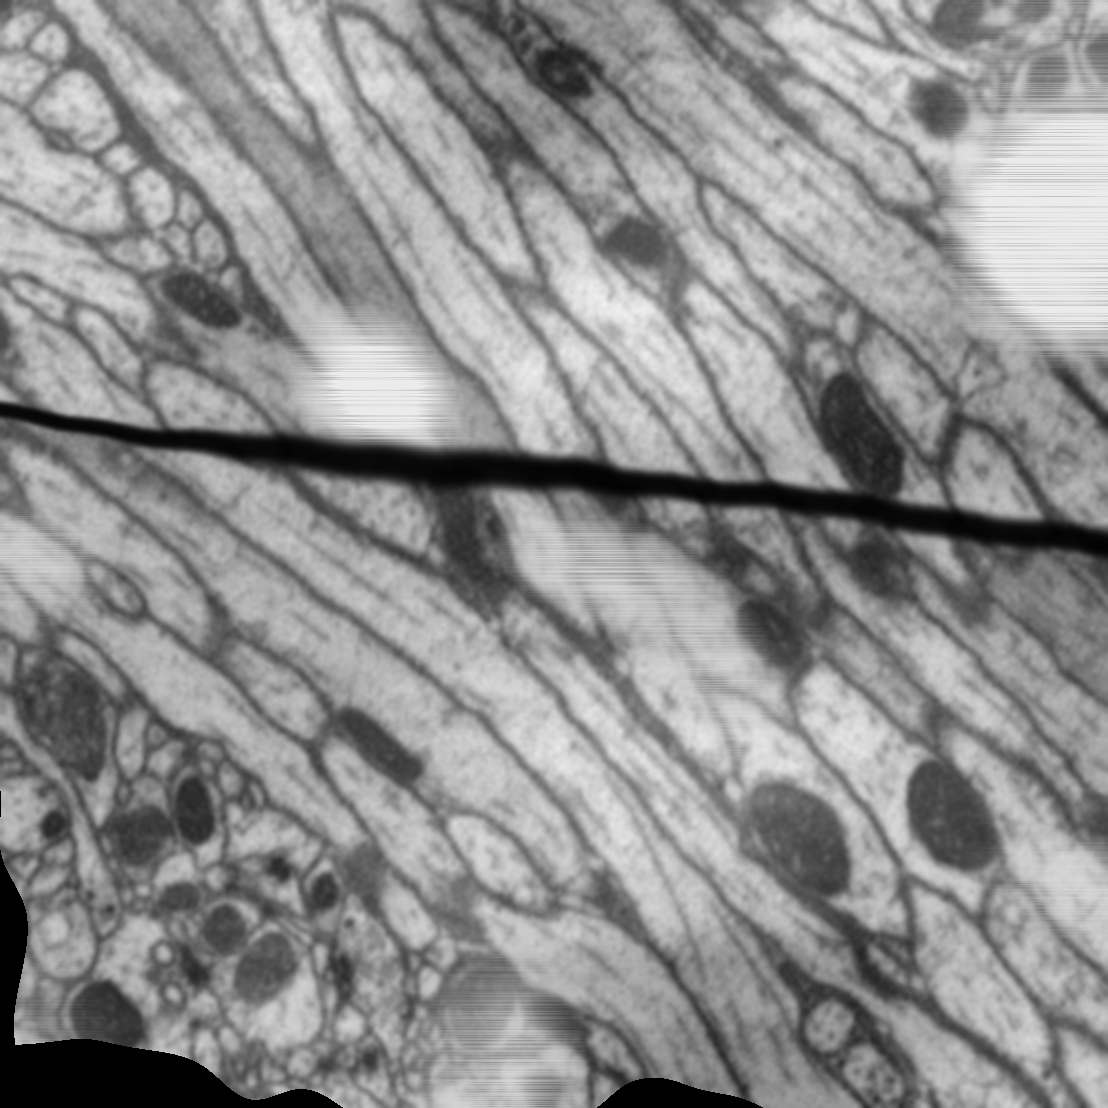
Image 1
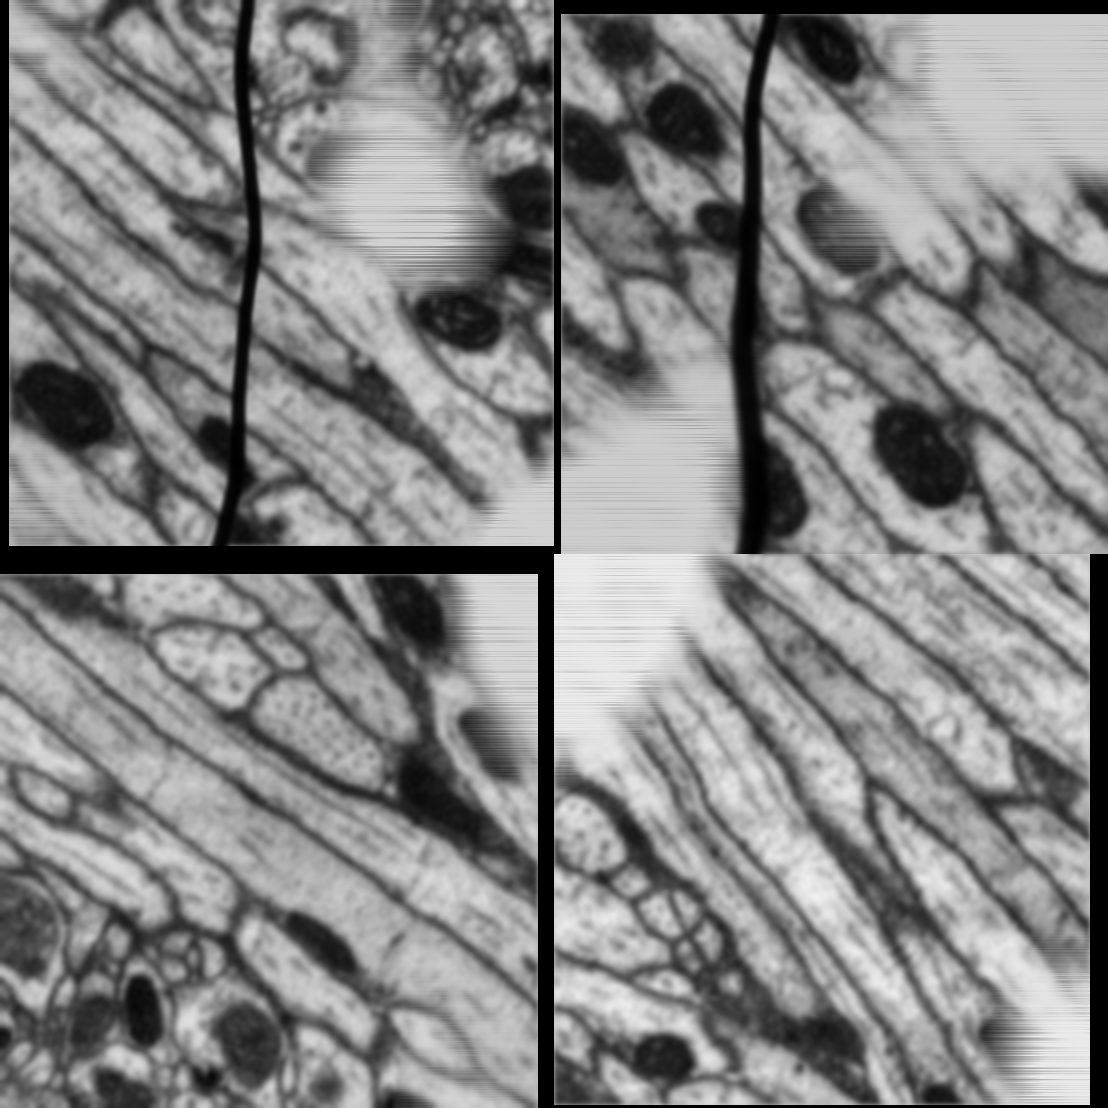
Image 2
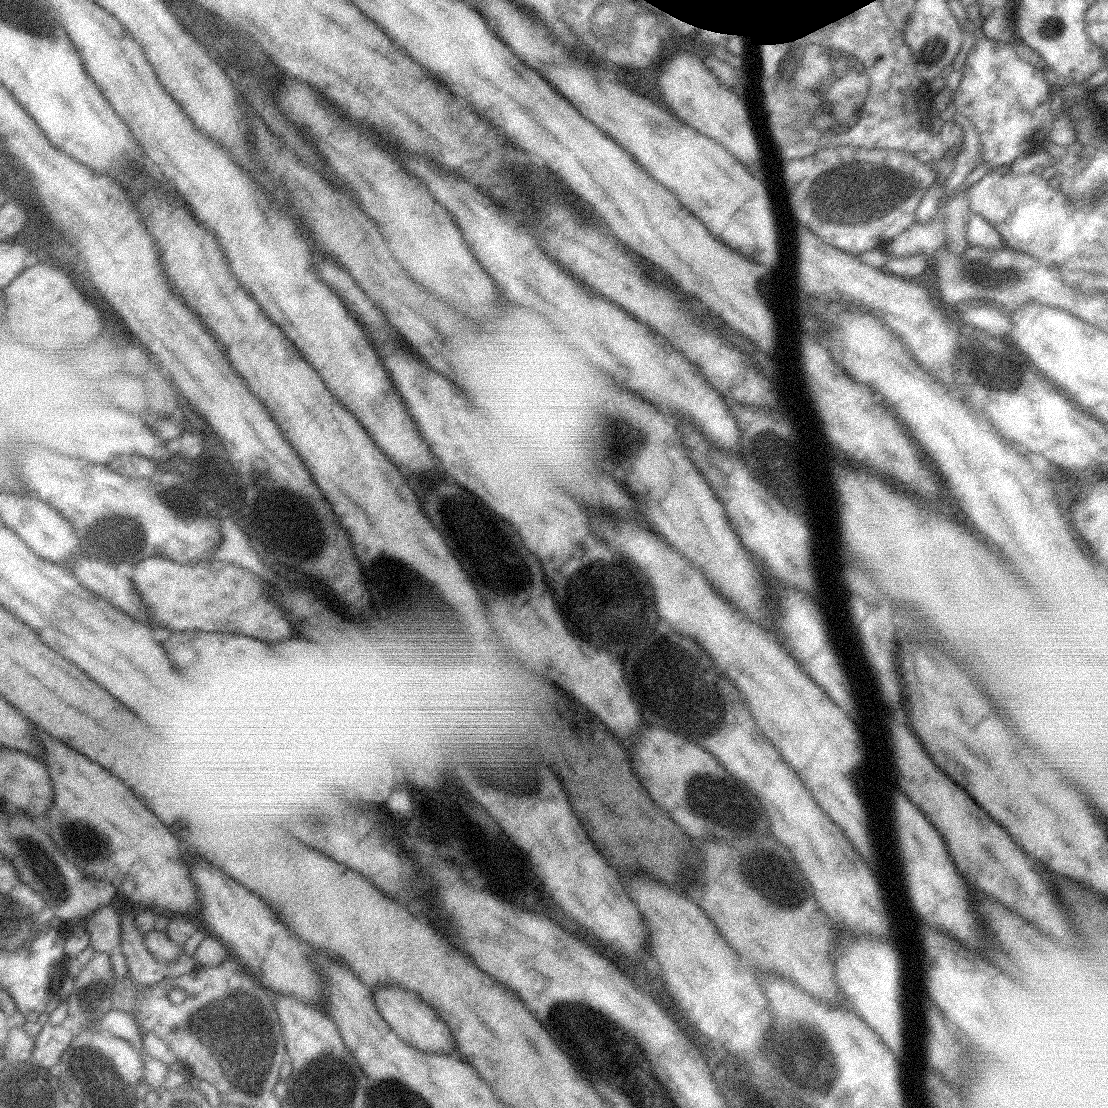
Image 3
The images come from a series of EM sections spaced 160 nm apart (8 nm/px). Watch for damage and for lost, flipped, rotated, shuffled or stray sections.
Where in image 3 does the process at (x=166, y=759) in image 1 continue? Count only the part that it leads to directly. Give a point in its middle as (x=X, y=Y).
(x=106, y=927)

